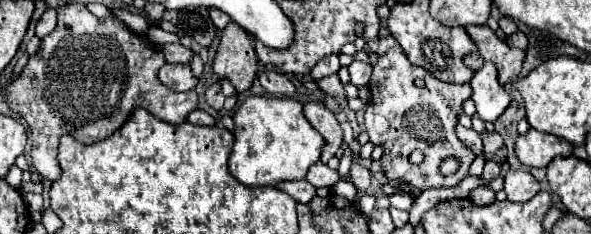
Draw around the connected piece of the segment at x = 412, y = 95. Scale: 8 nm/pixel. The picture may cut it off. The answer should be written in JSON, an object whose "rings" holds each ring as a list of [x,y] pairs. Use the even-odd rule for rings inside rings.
{"rings":[[[394,46],[374,64],[368,86],[370,100],[364,114],[364,124],[370,142],[384,148],[380,162],[382,172],[388,176],[388,180],[402,178],[421,191],[434,186],[456,186],[468,174],[468,168],[476,156],[458,140],[454,132],[454,124],[458,124],[458,116],[462,114],[462,104],[470,98],[470,84],[450,84],[436,80],[424,68],[410,64],[402,48]],[[416,80],[426,82],[418,86]],[[412,150],[422,150],[424,154],[424,162],[418,168],[410,168],[408,156]],[[450,156],[460,160],[460,168],[456,170],[456,174],[444,178],[438,172],[438,166]]]}

